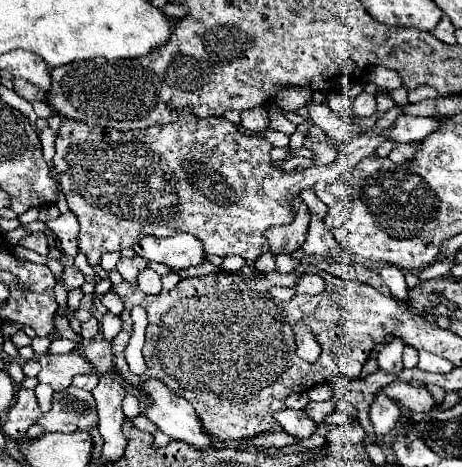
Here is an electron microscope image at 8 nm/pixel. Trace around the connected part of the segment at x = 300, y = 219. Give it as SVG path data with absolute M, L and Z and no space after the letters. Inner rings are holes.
M298 196L298 198L294 198L294 222L290 226L274 226L264 232L264 236L270 244L270 252L272 254L296 252L306 240L308 222L310 222L308 208L302 202L302 198Z

